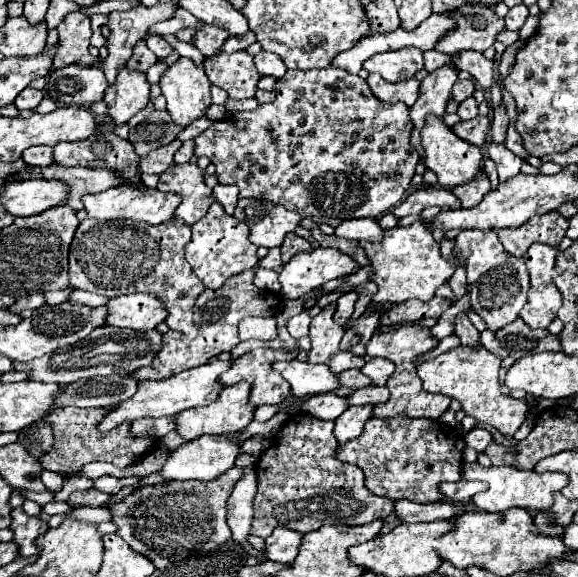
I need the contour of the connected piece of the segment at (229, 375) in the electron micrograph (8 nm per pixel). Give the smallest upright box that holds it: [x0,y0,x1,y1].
[219,348,297,404]

